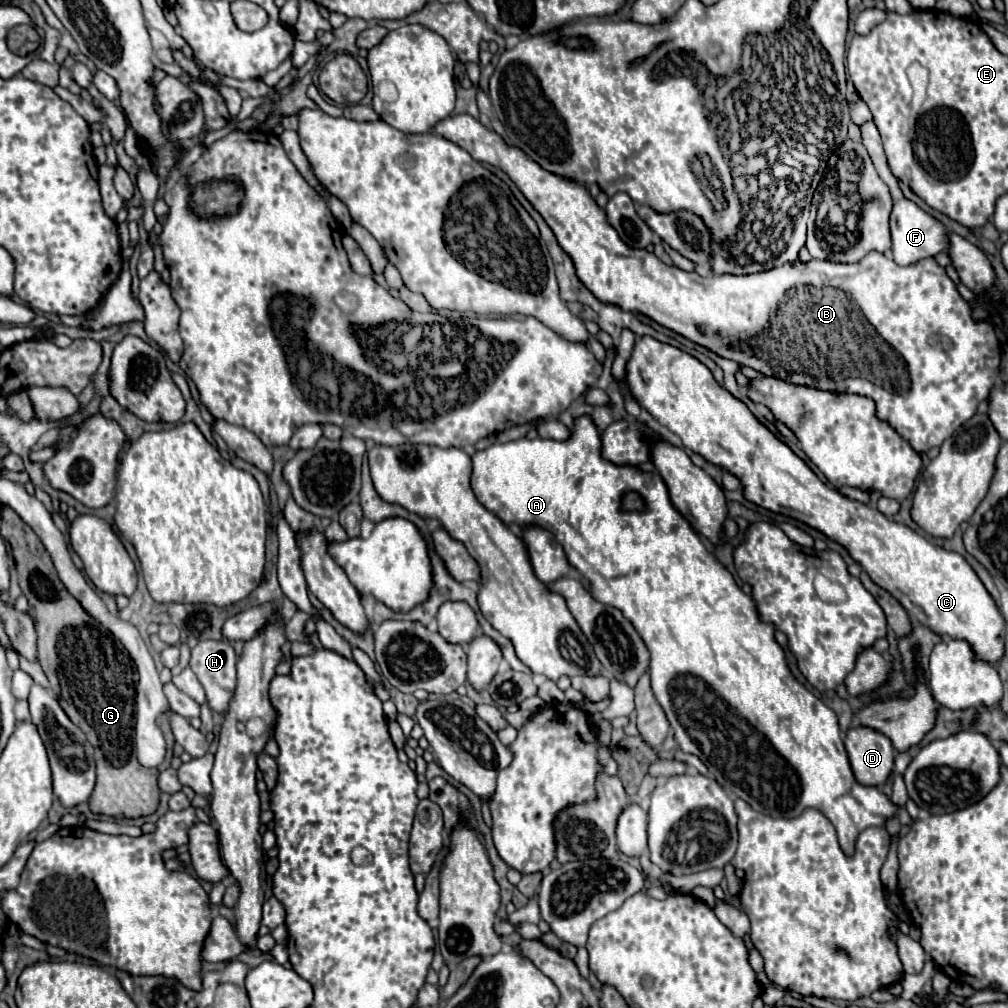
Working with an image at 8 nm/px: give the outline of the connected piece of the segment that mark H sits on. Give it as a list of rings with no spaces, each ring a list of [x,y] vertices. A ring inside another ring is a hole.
[[[204,640],[192,648],[190,668],[198,676],[212,712],[226,716],[236,690],[238,654],[224,640]]]

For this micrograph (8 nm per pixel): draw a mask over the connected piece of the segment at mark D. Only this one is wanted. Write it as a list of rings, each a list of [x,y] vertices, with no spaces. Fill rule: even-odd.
[[[852,728],[846,734],[846,752],[852,772],[862,786],[882,786],[894,770],[894,748],[886,736],[870,728]]]

